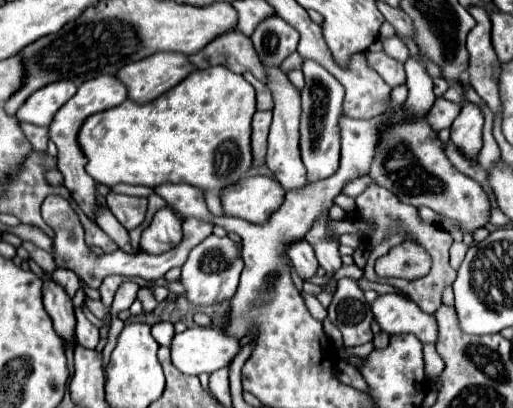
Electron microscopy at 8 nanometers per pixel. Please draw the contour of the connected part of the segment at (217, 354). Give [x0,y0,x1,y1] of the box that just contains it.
[171,327,241,375]

